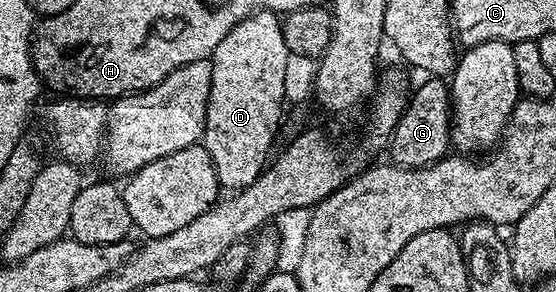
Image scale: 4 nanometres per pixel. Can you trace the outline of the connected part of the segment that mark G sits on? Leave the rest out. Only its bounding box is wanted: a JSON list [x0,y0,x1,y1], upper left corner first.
[388,78,451,168]

